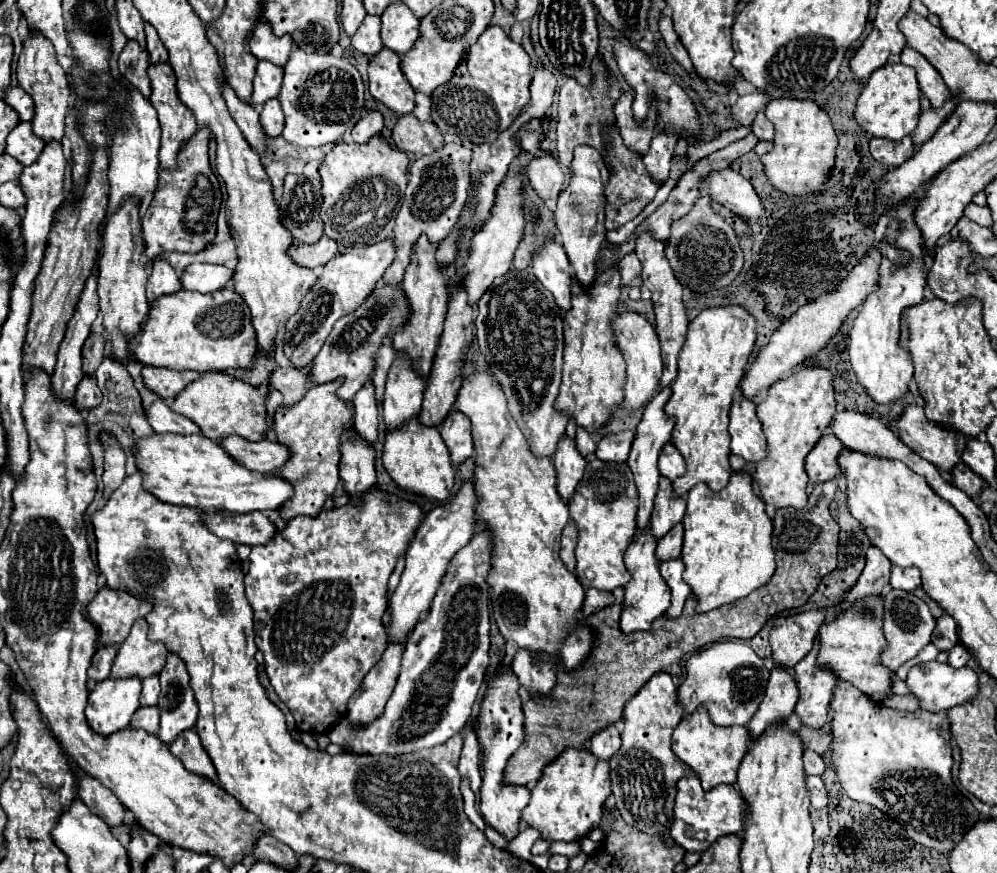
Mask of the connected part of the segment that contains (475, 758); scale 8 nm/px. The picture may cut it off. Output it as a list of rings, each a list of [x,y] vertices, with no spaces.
[[[468,732],[464,736],[464,748],[460,754],[460,764],[458,764],[458,772],[460,776],[466,776],[470,780],[470,788],[472,792],[480,790],[480,744],[476,738],[476,732]]]

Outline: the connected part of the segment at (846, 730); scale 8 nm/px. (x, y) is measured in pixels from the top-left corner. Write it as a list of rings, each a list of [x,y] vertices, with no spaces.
[[[836,682],[832,700],[830,700],[830,712],[832,712],[832,762],[836,770],[838,784],[846,790],[846,794],[862,804],[870,804],[884,814],[888,814],[892,820],[900,822],[906,830],[906,834],[926,846],[934,848],[938,852],[950,852],[960,838],[972,828],[976,820],[980,820],[980,814],[970,804],[970,800],[960,794],[952,782],[950,770],[952,770],[952,750],[950,750],[950,722],[946,712],[902,712],[892,710],[884,704],[872,702],[870,696],[856,690],[848,682]]]

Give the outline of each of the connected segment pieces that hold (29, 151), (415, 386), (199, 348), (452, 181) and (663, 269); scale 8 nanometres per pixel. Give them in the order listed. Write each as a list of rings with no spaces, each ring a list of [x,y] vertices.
[[[20,122],[6,138],[6,154],[16,158],[22,166],[30,166],[40,156],[44,142],[32,134],[30,122]]]
[[[396,358],[388,376],[388,386],[382,402],[386,430],[402,428],[412,416],[420,412],[424,386],[426,382],[420,382],[416,374],[408,374],[408,362],[400,362],[400,358]]]
[[[194,262],[192,266],[186,266],[180,274],[184,290],[160,296],[150,304],[150,312],[142,322],[140,332],[128,342],[132,356],[146,366],[196,370],[200,374],[210,370],[224,372],[228,368],[248,368],[256,354],[256,332],[248,304],[240,294],[224,288],[232,274],[230,268],[216,264]]]
[[[448,142],[444,148],[436,150],[430,156],[418,158],[412,168],[410,168],[410,178],[408,178],[408,188],[404,192],[404,202],[400,208],[400,214],[396,218],[394,226],[394,246],[396,246],[396,256],[394,262],[388,266],[388,270],[382,276],[382,284],[386,286],[400,286],[402,276],[406,266],[412,262],[412,248],[416,246],[420,236],[426,236],[428,242],[438,244],[444,240],[452,226],[458,222],[458,216],[464,208],[468,188],[470,188],[470,178],[468,178],[468,162],[472,158],[472,150],[464,148],[462,144]]]
[[[648,232],[640,234],[638,242],[636,242],[636,256],[640,258],[642,264],[642,272],[640,278],[644,282],[644,286],[650,288],[652,292],[652,304],[654,304],[654,328],[658,332],[660,338],[660,346],[662,346],[662,360],[664,360],[664,374],[660,378],[660,388],[666,388],[674,382],[676,378],[676,364],[678,364],[678,354],[682,350],[684,338],[686,338],[686,328],[688,328],[688,318],[686,318],[686,310],[684,310],[684,302],[682,302],[682,286],[676,280],[668,258],[664,254],[664,244],[654,240]]]

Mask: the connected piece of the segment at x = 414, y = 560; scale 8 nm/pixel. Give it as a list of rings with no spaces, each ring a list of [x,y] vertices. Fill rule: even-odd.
[[[464,482],[460,492],[452,500],[448,500],[448,504],[446,504],[448,510],[440,510],[440,506],[434,508],[426,516],[424,524],[420,524],[420,528],[416,530],[414,540],[410,542],[410,548],[406,554],[406,568],[402,572],[402,580],[400,580],[398,588],[394,590],[390,604],[388,604],[388,608],[390,608],[390,626],[386,630],[388,642],[408,640],[412,628],[418,622],[420,612],[430,608],[432,598],[436,594],[436,586],[440,586],[440,578],[444,576],[448,562],[474,536],[474,504],[476,504],[474,486],[472,486],[472,482]]]

